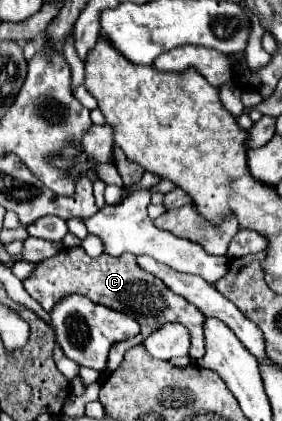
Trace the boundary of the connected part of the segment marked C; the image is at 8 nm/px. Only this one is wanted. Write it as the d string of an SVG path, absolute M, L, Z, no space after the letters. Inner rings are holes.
M63 248L57 258L47 258L45 262L39 262L37 270L33 272L31 278L23 282L25 290L49 312L53 310L53 304L57 304L57 298L65 298L65 294L81 294L89 298L91 302L103 304L107 308L113 308L117 312L125 312L131 318L135 318L141 326L141 332L131 338L129 342L117 342L111 346L109 352L109 362L107 370L113 372L121 364L125 352L131 346L143 344L149 334L153 334L159 326L165 322L181 322L189 328L191 332L191 358L199 360L205 354L205 344L203 344L203 314L181 298L179 294L173 294L159 278L151 276L145 270L139 270L135 256L121 256L121 258L111 258L107 254L101 254L99 258L91 258L85 254L81 248Z

